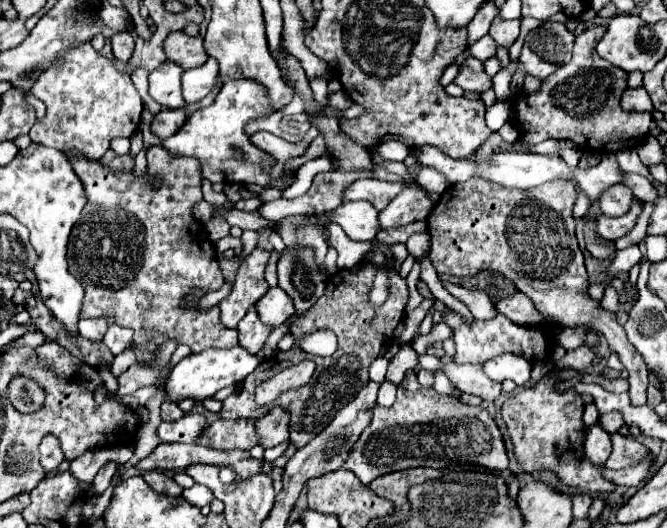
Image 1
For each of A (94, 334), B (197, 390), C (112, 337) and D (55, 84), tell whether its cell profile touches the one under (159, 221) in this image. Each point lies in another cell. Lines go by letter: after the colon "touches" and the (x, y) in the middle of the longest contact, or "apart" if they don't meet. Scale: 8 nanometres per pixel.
A: touches (94, 318)
B: touches (215, 347)
C: touches (130, 329)
D: touches (81, 155)

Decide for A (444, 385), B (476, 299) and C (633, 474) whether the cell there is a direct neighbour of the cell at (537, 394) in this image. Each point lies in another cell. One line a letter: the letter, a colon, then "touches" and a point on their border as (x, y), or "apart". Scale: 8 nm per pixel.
A: apart
B: apart
C: touches (605, 478)

